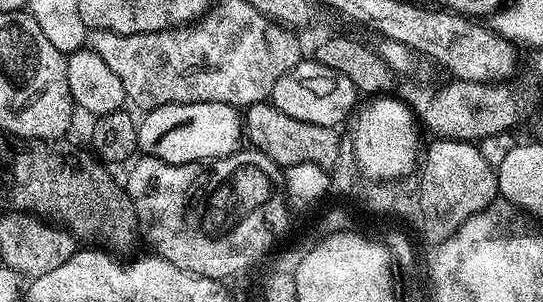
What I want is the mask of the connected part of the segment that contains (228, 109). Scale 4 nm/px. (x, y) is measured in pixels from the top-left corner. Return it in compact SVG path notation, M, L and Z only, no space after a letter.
M167 103L147 112L143 118L138 123L138 148L150 159L195 163L221 159L242 147L241 112L225 103Z

